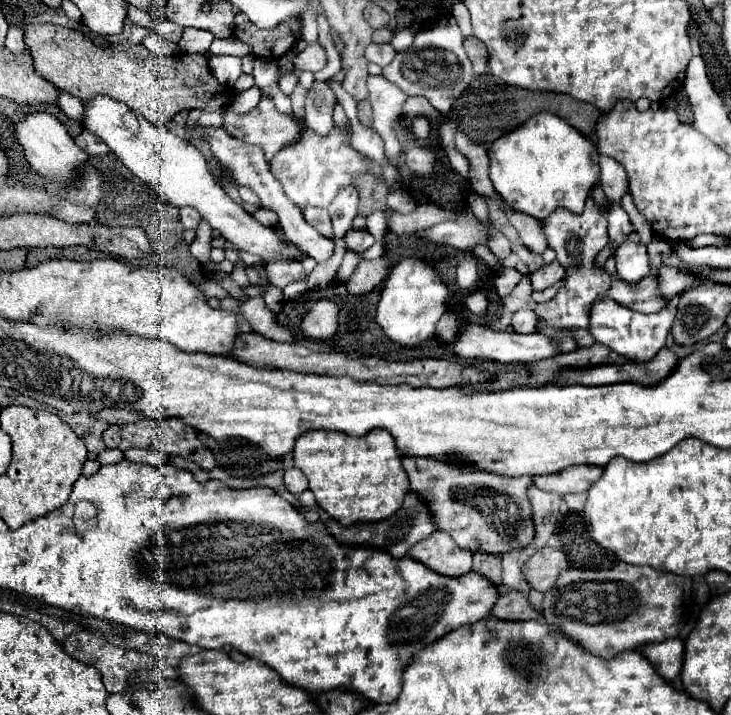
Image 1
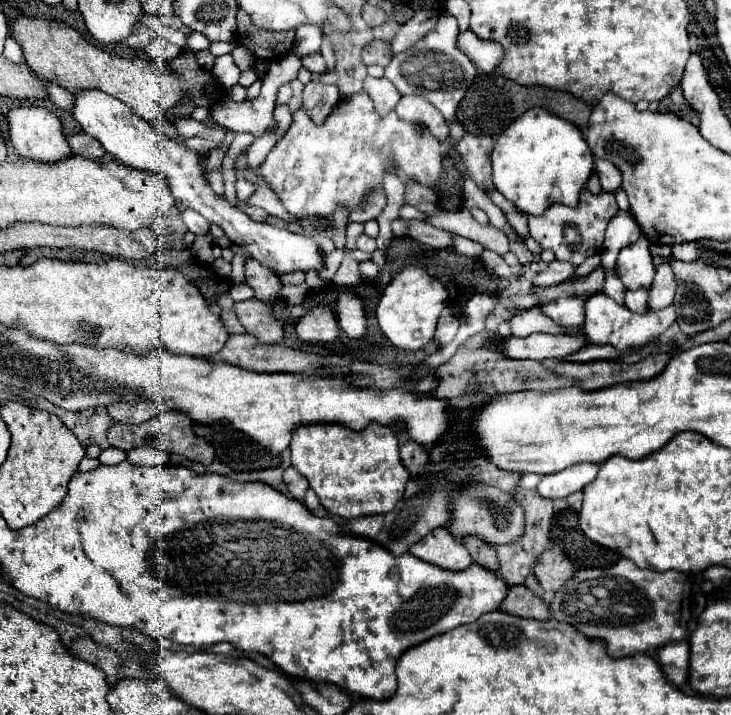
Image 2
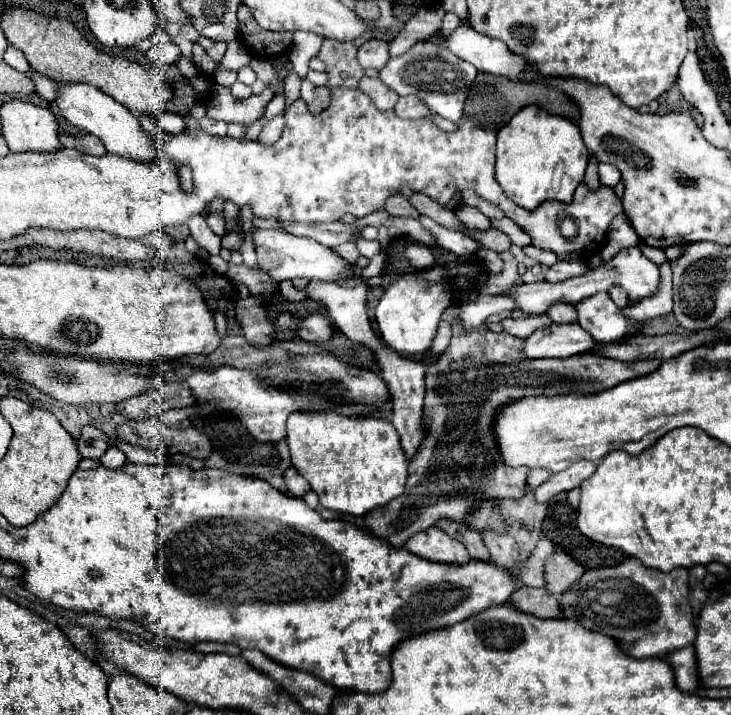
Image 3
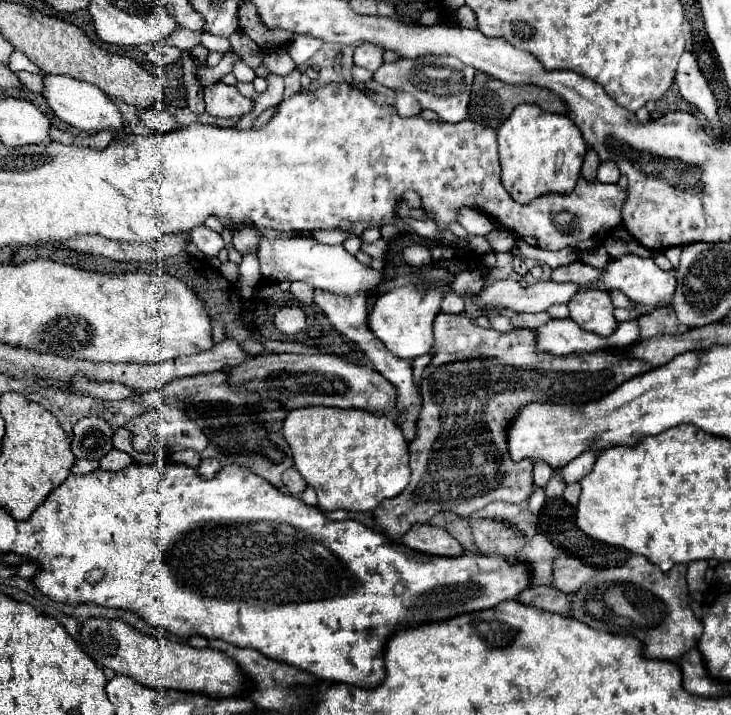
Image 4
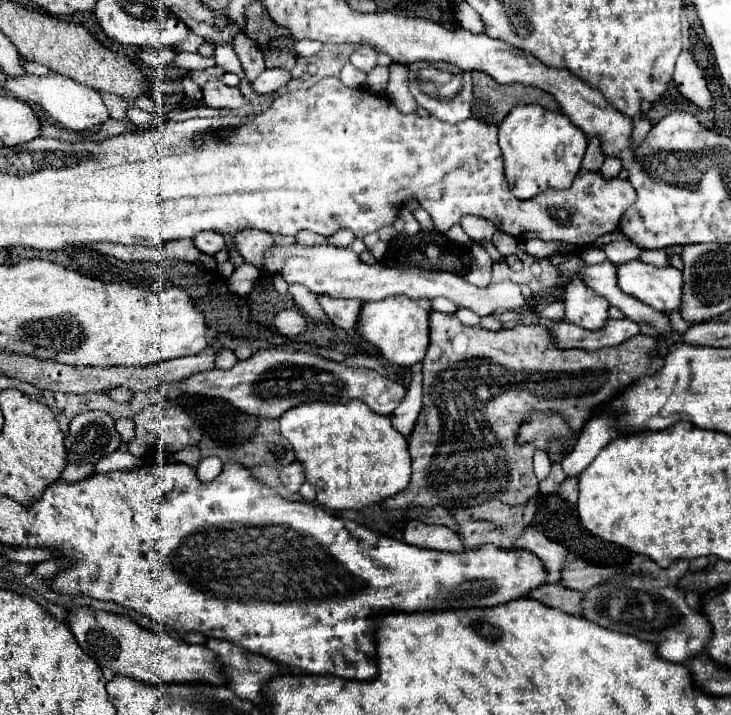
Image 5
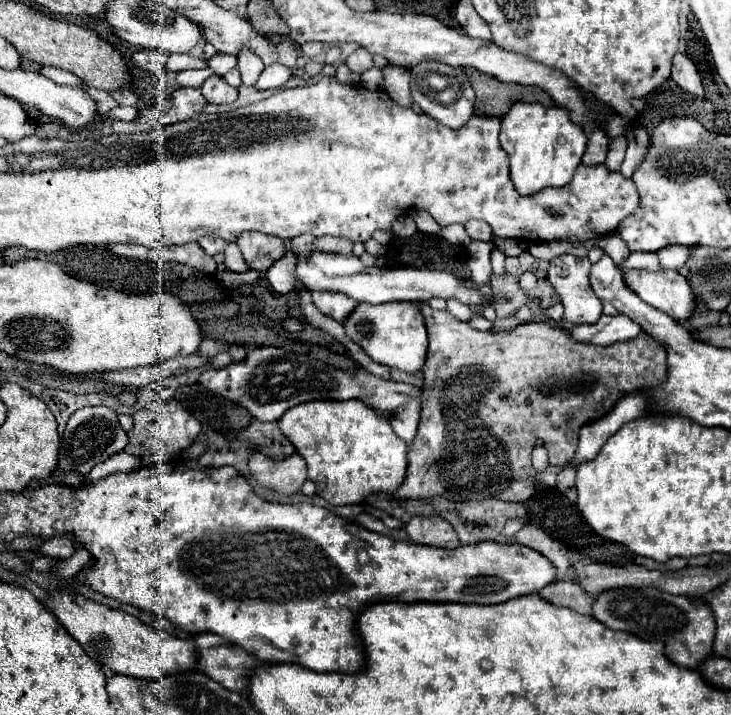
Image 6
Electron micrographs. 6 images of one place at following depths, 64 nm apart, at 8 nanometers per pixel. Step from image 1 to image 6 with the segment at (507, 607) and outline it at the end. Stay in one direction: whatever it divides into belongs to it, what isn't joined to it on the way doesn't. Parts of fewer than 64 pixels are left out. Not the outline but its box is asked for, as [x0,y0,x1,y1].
[540,580,592,614]

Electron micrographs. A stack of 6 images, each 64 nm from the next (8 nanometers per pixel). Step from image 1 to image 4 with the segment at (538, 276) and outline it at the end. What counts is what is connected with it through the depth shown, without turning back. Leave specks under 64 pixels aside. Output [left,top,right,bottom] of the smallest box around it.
[550,262,600,284]

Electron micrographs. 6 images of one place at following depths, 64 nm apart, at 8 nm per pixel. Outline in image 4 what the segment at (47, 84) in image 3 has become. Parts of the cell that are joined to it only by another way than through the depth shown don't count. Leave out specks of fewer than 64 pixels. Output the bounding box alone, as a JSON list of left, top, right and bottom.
[18,72,44,92]

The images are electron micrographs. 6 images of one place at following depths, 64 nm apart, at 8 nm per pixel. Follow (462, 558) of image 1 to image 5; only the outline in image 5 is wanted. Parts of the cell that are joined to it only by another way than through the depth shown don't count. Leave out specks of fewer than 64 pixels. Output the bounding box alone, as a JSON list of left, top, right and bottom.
[402,520,464,552]

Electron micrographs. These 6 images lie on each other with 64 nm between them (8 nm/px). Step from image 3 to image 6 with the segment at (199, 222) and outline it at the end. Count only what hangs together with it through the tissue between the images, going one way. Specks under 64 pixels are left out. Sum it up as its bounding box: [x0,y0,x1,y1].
[198,238,228,256]

